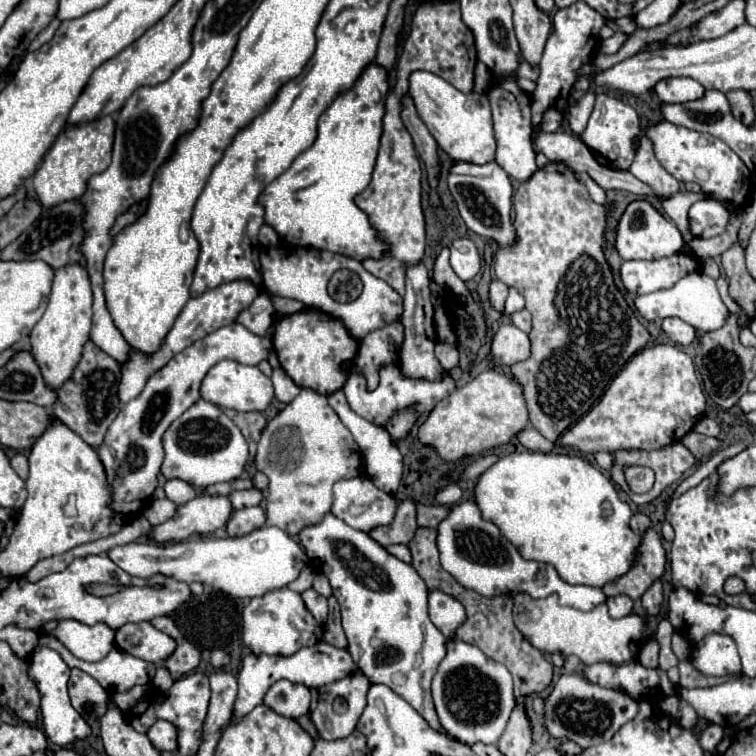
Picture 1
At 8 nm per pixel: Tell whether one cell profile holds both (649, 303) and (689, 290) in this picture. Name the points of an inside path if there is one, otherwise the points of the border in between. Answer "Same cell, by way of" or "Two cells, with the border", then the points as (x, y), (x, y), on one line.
Same cell, by way of (668, 296)

